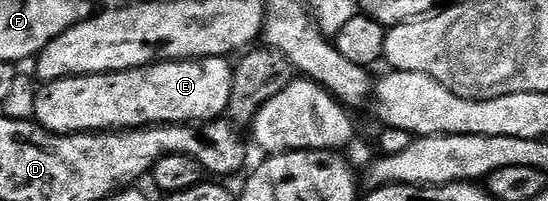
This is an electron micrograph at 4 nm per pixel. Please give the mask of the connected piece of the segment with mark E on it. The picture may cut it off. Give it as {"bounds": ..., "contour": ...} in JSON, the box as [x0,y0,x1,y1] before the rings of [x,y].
{"bounds":[34,56,233,136],"contour":[[[211,56],[205,60],[157,62],[125,72],[103,72],[93,76],[67,76],[61,80],[49,80],[38,87],[38,102],[34,102],[34,120],[46,130],[63,136],[75,132],[110,132],[158,124],[190,124],[215,120],[228,111],[233,67],[231,59]]]}

